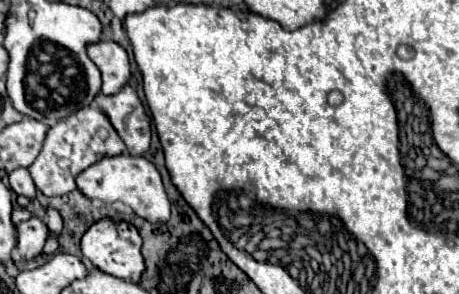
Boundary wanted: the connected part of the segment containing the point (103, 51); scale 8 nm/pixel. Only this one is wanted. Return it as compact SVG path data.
M100 39L100 43L88 43L86 51L102 73L102 93L118 93L130 77L130 61L124 47L120 47L116 41Z

